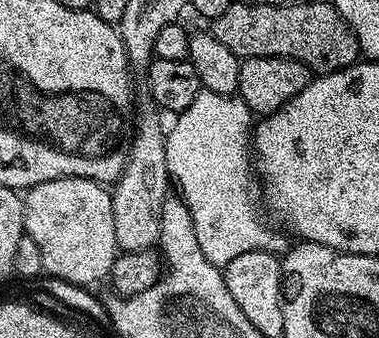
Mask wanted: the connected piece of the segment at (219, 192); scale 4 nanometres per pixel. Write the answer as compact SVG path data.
M200 89L197 97L193 97L189 109L178 112L174 119L175 124L169 127L165 135L167 173L173 180L174 186L175 183L179 186L177 195L189 209L204 260L223 269L229 261L233 261L233 257L241 257L241 253L286 252L289 247L288 236L282 230L270 231L266 221L263 220L261 191L257 186L256 172L253 170L253 113L245 105L245 101L235 95L222 95Z

